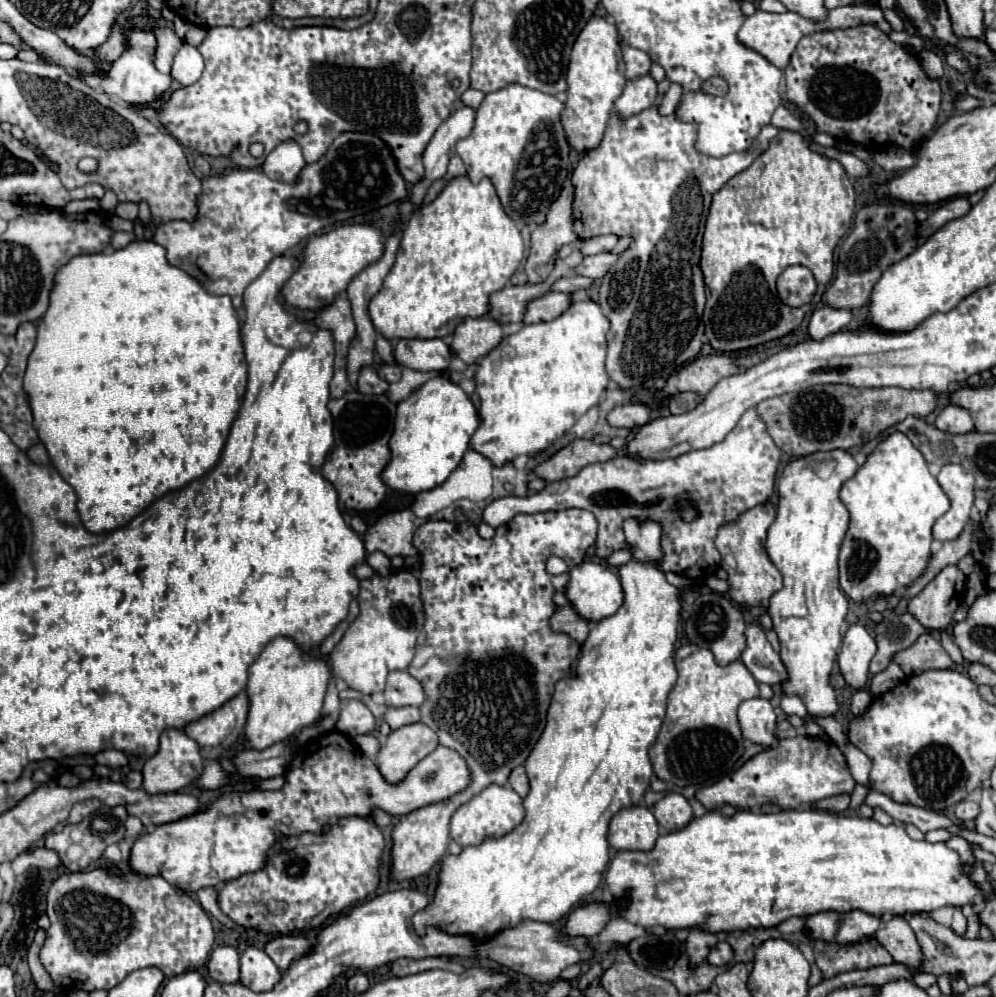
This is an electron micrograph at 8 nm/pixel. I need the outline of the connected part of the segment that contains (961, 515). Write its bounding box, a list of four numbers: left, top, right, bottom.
[932,464,974,540]

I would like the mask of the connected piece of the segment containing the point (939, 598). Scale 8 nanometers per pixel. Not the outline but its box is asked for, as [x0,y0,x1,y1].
[908,564,966,630]

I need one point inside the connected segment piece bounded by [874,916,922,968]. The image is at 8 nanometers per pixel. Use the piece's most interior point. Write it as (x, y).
(897, 937)

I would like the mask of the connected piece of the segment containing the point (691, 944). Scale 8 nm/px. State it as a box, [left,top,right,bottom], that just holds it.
[686,928,718,968]

